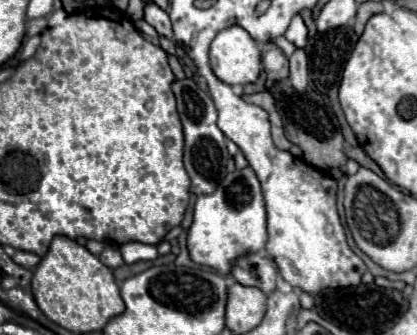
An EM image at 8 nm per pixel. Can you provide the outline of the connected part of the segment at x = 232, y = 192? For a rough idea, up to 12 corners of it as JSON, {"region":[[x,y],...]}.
{"region":[[251,167],[197,197],[191,261],[227,275],[265,247]]}

